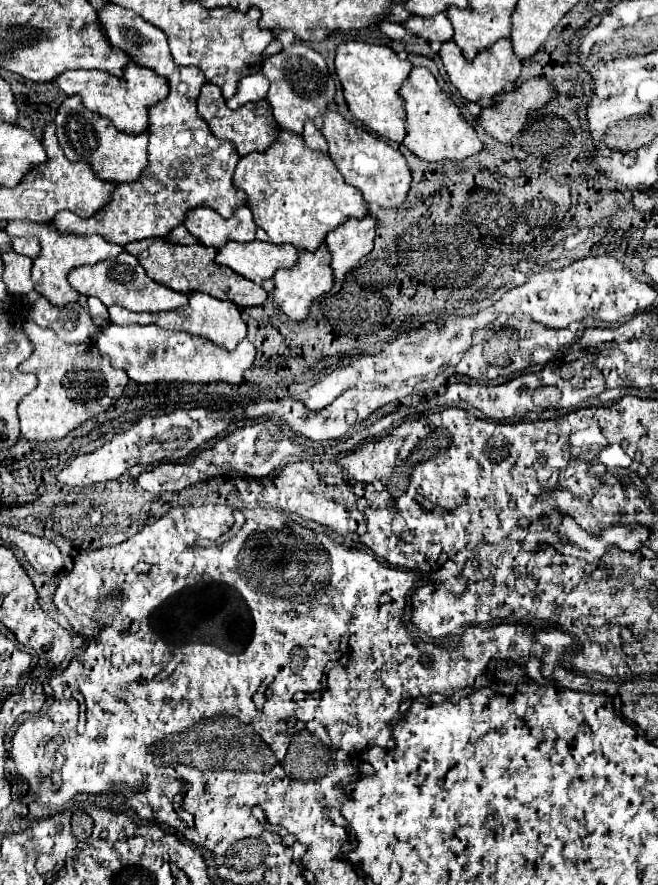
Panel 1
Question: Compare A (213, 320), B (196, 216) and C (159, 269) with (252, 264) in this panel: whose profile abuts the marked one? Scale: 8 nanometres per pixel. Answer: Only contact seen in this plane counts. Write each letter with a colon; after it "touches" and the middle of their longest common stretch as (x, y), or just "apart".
A: apart
B: touches (236, 242)
C: touches (234, 270)

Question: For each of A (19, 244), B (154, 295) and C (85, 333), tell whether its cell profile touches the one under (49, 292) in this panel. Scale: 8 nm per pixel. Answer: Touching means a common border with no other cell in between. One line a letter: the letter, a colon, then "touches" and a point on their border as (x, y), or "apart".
A: touches (30, 236)
B: touches (84, 265)
C: touches (57, 306)

